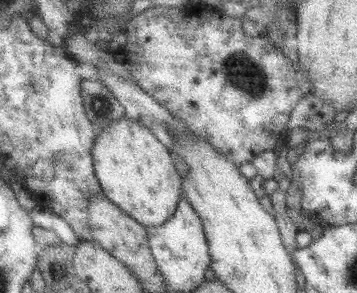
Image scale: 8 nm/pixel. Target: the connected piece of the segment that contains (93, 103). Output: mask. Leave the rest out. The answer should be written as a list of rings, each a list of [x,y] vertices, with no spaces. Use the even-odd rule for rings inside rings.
[[[83,77],[81,81],[87,117],[97,129],[106,128],[113,120],[120,120],[125,116],[120,101],[100,79]]]

